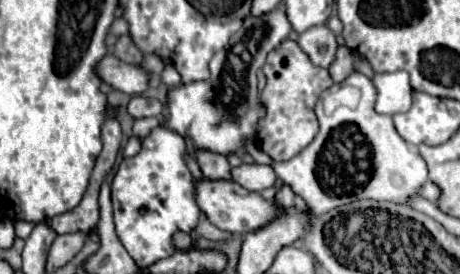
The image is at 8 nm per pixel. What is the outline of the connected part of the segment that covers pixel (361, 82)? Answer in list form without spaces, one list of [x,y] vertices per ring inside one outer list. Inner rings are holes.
[[[353,71],[341,83],[331,85],[319,97],[315,113],[317,113],[319,125],[321,125],[317,137],[299,155],[291,157],[289,161],[274,162],[254,141],[246,142],[246,151],[254,161],[263,165],[273,165],[277,177],[283,183],[287,183],[293,189],[293,193],[299,195],[309,205],[313,215],[325,215],[327,211],[331,211],[339,205],[345,205],[347,201],[353,201],[353,199],[375,199],[375,201],[407,203],[409,197],[419,193],[419,187],[427,181],[427,165],[425,165],[423,157],[417,151],[413,151],[403,141],[403,137],[397,133],[391,115],[379,115],[375,111],[375,85],[371,83],[369,77],[365,77],[359,71]]]

